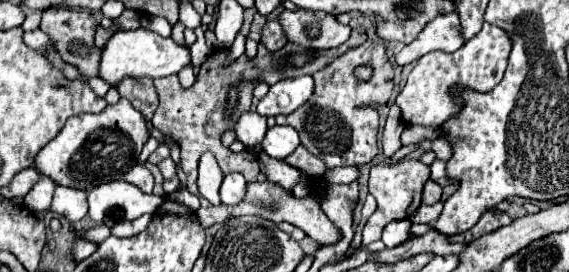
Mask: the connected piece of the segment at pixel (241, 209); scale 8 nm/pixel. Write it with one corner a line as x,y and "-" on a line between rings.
248,182
246,184
246,196
242,198
242,202
238,202
232,210
230,210
230,216
260,216
260,218
266,218
274,224
280,224
280,222
290,222
294,224
296,228
304,230
312,240
316,240
320,246
330,246
330,244
336,244
340,240
340,232
338,228
328,220
328,216
322,212
320,204
312,198
312,196
306,196
306,198
294,198
290,192
282,190
282,186
276,186
272,182

